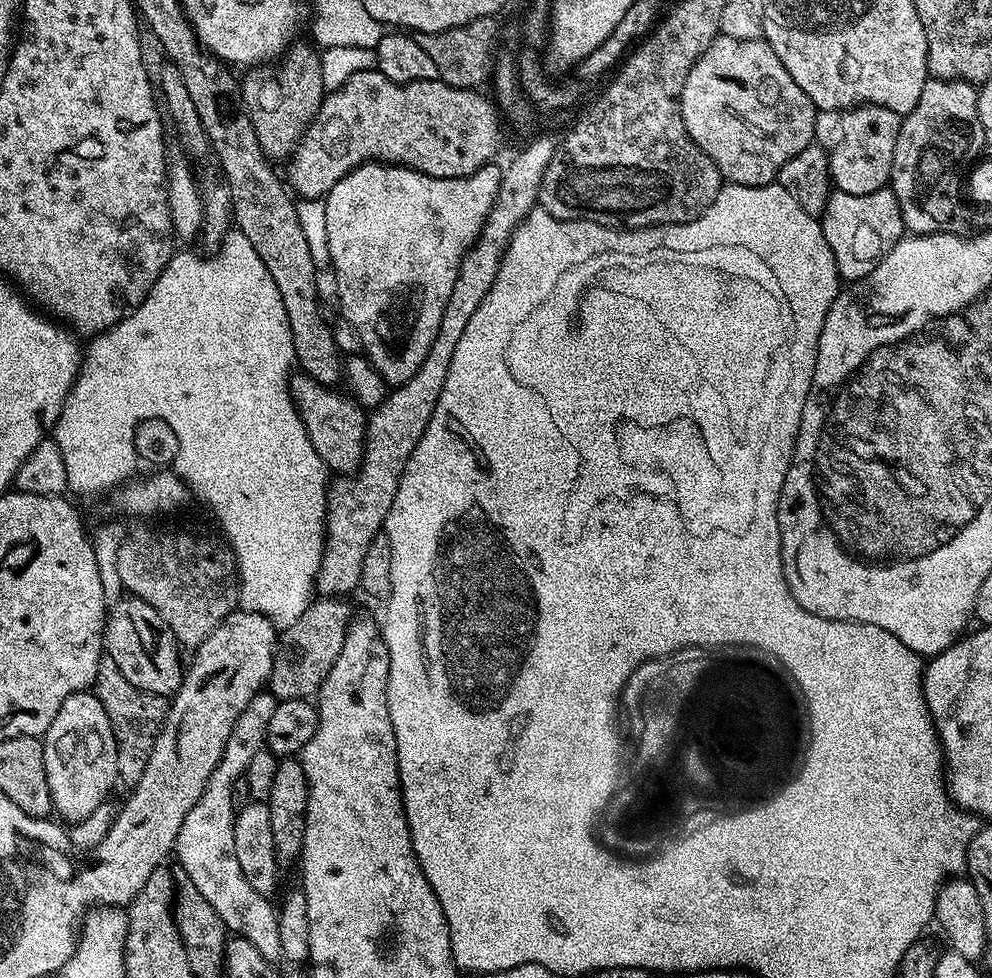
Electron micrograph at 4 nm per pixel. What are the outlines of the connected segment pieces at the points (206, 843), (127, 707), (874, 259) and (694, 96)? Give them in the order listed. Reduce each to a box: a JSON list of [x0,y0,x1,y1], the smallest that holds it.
[[174,690,283,962],[94,654,169,786],[818,186,906,282],[680,34,818,186]]

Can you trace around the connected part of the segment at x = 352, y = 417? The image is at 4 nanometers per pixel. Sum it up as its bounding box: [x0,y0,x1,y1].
[291,374,366,474]

